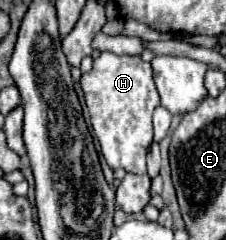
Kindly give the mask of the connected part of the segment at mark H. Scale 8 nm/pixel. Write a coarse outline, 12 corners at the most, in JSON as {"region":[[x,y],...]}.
{"region":[[102,52],[82,74],[108,166],[146,174],[150,64]]}

